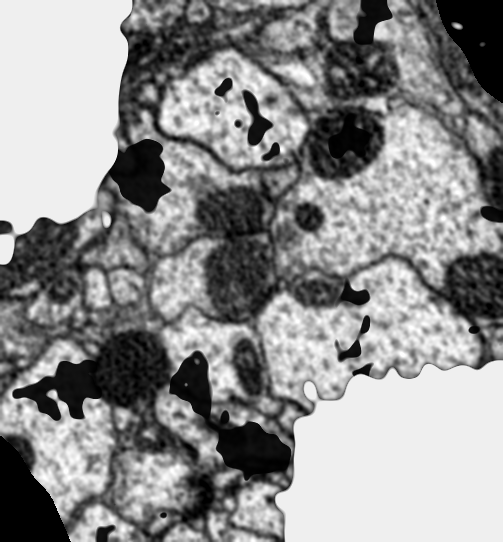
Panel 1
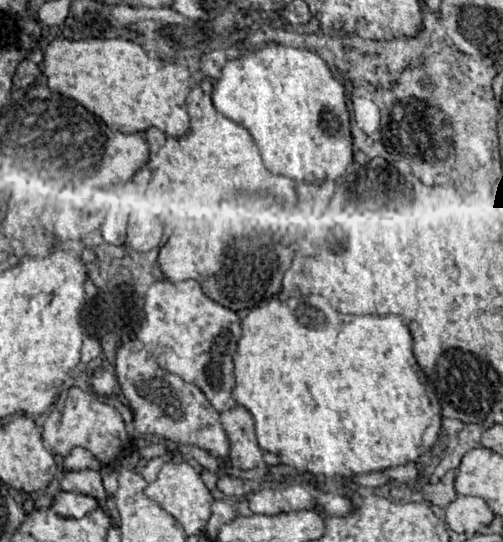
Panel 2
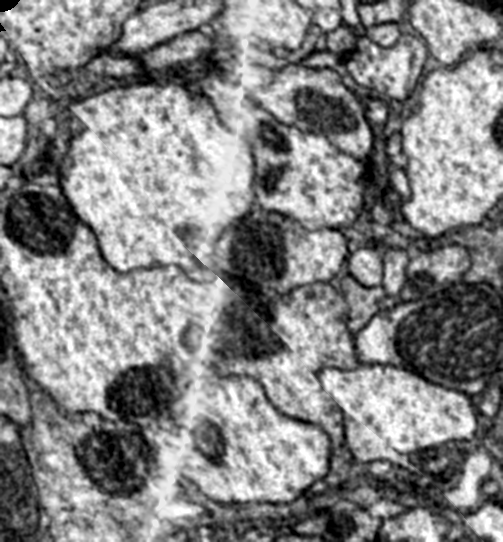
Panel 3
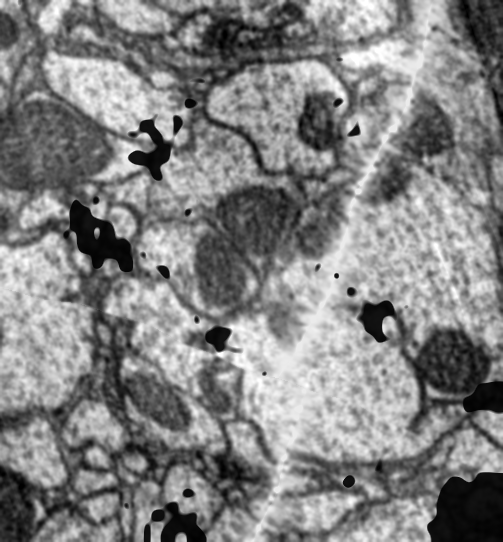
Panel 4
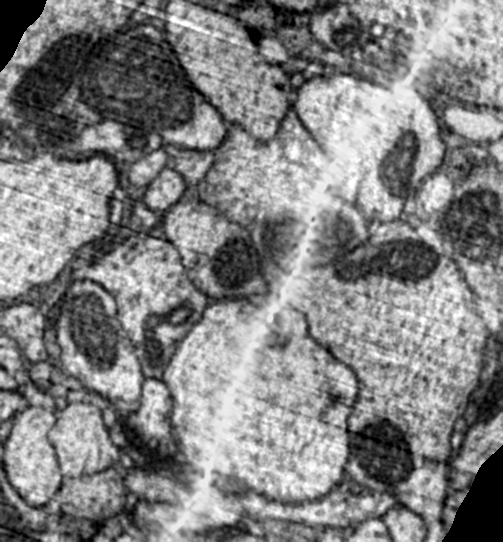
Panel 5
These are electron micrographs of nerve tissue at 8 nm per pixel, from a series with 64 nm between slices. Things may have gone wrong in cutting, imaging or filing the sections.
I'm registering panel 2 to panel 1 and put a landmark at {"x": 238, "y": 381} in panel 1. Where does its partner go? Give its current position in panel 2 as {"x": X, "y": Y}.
{"x": 206, "y": 367}

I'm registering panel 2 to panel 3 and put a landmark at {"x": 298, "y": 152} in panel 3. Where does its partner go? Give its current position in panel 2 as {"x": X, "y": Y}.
{"x": 189, "y": 358}

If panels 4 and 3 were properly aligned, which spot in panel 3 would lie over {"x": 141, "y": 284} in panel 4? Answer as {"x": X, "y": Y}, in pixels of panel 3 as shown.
{"x": 334, "y": 220}

